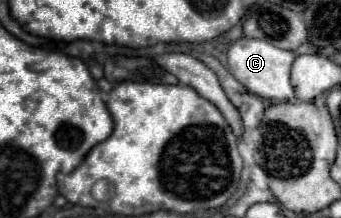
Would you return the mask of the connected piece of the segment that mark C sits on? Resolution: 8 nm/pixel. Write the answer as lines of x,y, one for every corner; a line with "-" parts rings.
249,37
235,41
227,51
227,63
229,63
231,75
247,91
251,91
263,99
271,99
271,101
293,101
295,93
289,83
289,71
291,71
293,61
295,61
293,51
285,51
285,49
279,49
271,43
267,43
267,41
249,39

